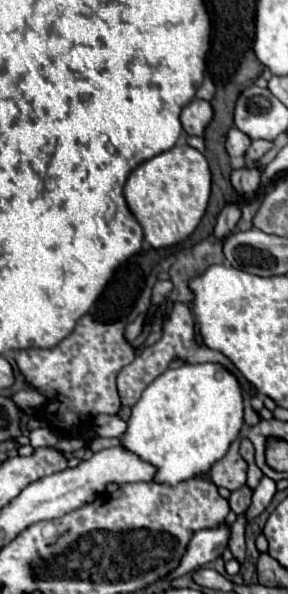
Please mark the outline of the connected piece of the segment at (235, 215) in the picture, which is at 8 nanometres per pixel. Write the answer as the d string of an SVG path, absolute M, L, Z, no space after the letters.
M235 202L227 204L221 210L221 214L217 218L217 224L215 224L215 236L217 236L217 240L223 240L227 234L231 234L235 230L239 218L241 218L241 206L235 204Z

